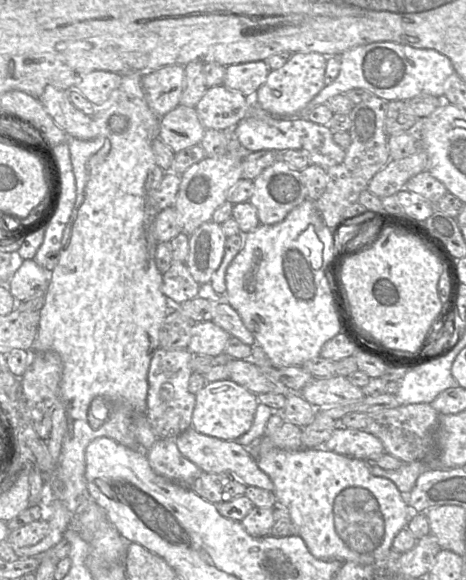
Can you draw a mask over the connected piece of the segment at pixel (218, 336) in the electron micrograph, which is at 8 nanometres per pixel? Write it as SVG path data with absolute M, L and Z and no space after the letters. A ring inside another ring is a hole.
M212 321L197 322L191 329L187 349L192 354L215 357L222 354L231 335Z

